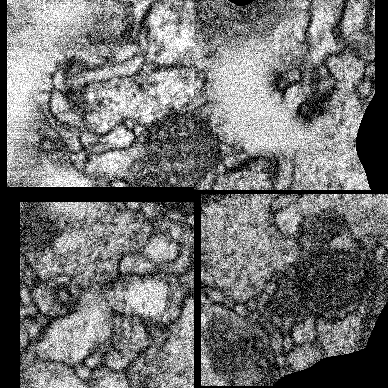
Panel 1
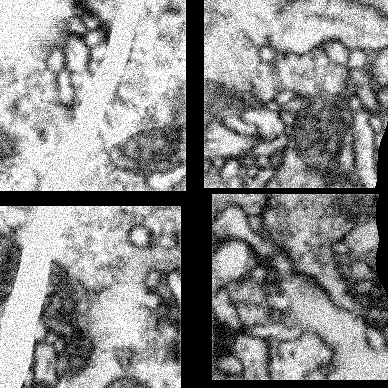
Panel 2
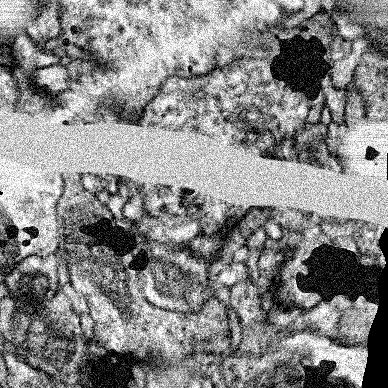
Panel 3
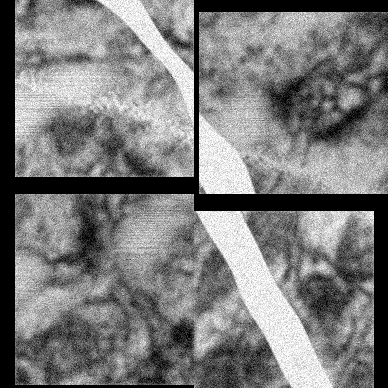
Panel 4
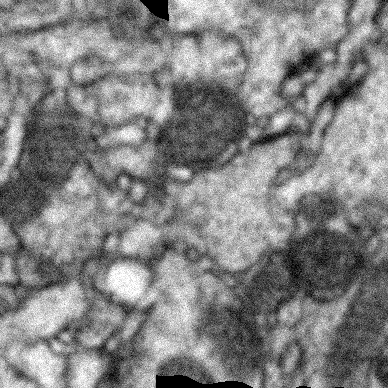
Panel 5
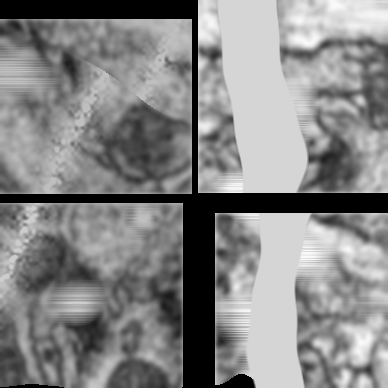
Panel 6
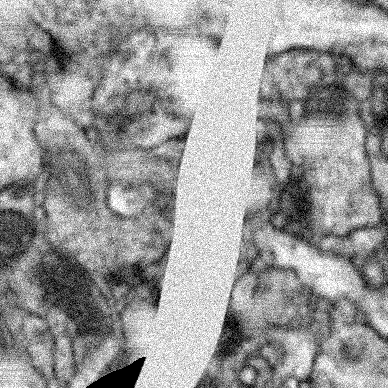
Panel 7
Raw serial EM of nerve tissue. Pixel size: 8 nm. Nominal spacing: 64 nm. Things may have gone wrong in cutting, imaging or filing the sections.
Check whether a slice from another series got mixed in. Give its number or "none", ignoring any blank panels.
none

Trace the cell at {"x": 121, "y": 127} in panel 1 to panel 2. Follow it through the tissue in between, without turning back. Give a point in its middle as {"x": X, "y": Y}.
{"x": 269, "y": 126}

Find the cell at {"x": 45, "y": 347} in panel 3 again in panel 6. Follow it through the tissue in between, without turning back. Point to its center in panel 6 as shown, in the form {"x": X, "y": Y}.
{"x": 44, "y": 298}

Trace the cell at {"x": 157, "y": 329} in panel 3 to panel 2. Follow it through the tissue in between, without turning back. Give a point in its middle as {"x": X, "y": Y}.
{"x": 90, "y": 245}

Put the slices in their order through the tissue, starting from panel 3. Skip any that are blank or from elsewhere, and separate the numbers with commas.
3, 4, 7, 6, 2, 5, 1

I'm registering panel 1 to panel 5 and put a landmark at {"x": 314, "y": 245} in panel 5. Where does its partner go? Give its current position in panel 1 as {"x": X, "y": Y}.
{"x": 320, "y": 266}

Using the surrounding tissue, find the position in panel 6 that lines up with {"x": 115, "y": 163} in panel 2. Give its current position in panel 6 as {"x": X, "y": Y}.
{"x": 123, "y": 175}

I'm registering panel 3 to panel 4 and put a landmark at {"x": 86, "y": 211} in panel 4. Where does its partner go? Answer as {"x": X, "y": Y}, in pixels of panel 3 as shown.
{"x": 280, "y": 259}

